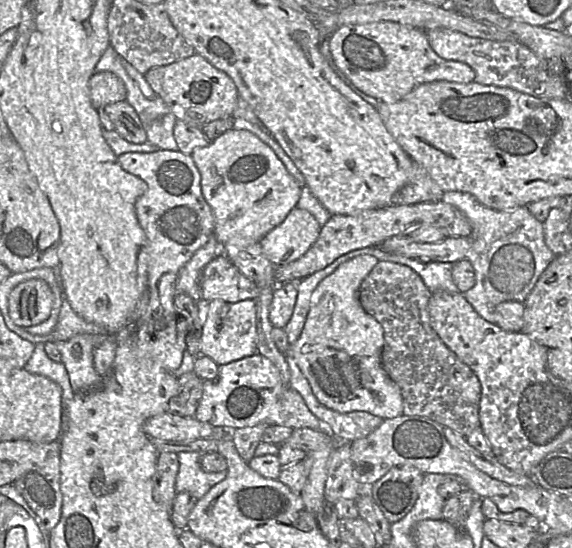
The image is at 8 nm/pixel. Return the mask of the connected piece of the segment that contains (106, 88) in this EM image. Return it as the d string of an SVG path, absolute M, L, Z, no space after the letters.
M95 72L89 79L89 91L103 130L113 131L115 126L106 114L105 107L126 100L127 91L124 83L111 72Z

